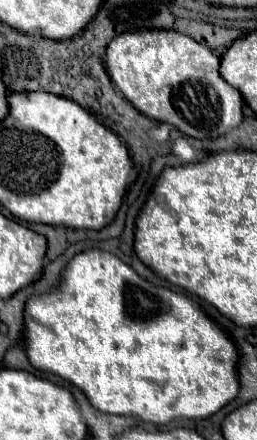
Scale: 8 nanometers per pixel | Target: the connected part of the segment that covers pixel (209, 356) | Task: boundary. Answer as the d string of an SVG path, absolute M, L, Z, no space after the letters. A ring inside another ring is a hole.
M92 248L82 254L76 254L68 262L68 266L64 270L62 286L58 290L44 294L44 296L34 296L28 300L28 314L24 316L24 322L26 322L26 330L24 330L26 354L32 362L32 366L38 370L44 370L44 372L52 372L52 374L72 382L74 386L78 386L88 396L92 406L98 408L100 412L116 414L116 416L130 416L130 418L136 418L136 420L142 420L148 424L168 424L176 418L200 420L200 418L208 418L214 412L218 412L222 406L226 406L238 394L238 360L240 360L240 356L238 356L238 350L236 350L236 344L232 342L232 338L216 322L212 322L206 316L206 312L198 304L194 304L188 296L176 294L162 286L154 286L152 282L140 278L128 264L124 264L120 258L116 258L114 254L110 254L106 250Z

